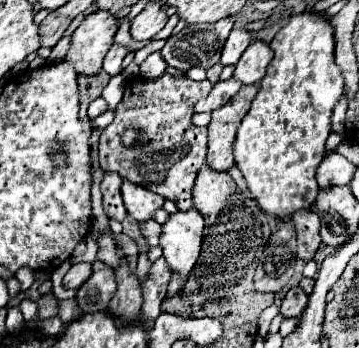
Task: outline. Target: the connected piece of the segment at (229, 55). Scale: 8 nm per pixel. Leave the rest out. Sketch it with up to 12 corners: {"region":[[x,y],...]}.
{"region":[[233,29],[219,63],[235,65],[251,43],[251,33]]}

